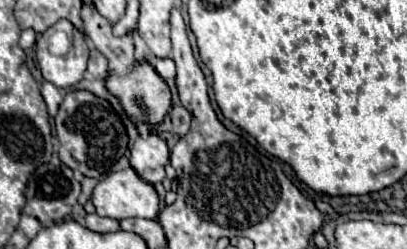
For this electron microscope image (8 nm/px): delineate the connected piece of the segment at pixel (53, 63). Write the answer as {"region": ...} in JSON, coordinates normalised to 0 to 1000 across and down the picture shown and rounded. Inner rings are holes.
{"region":[[[162,80],[138,88],[123,104],[108,137],[98,137],[88,169],[88,241],[98,265],[98,289],[108,321],[128,329],[143,353],[172,353],[201,321],[201,297],[211,281],[211,241],[216,241],[216,185],[201,137]],[[138,120],[152,120],[167,137],[172,185],[157,225],[133,225],[118,201],[118,145],[128,145]]]}

